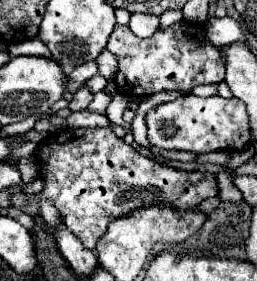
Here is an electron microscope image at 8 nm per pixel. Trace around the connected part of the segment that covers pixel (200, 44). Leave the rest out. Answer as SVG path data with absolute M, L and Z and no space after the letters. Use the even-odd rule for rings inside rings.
M178 21L166 29L158 27L148 39L138 39L128 31L128 25L116 25L106 49L118 59L114 81L122 95L144 97L160 91L178 91L188 95L196 85L224 81L224 47L208 41L204 25L198 23Z

